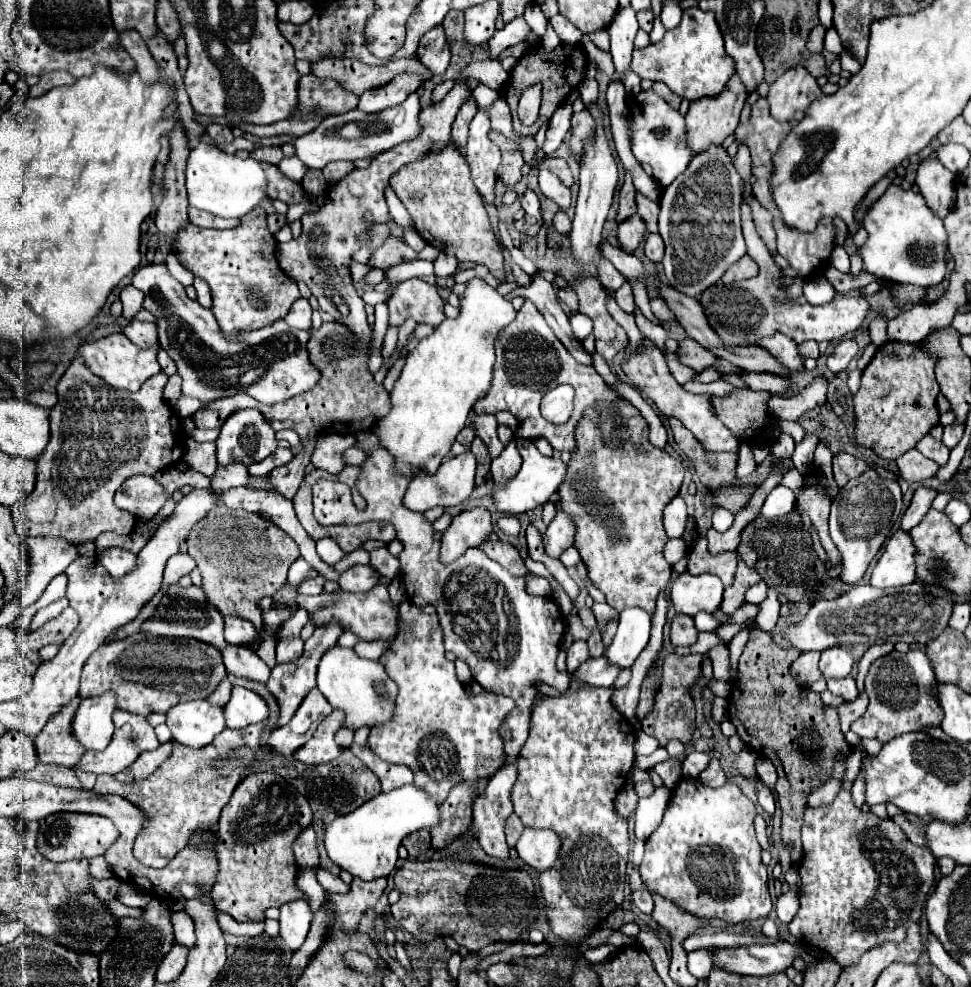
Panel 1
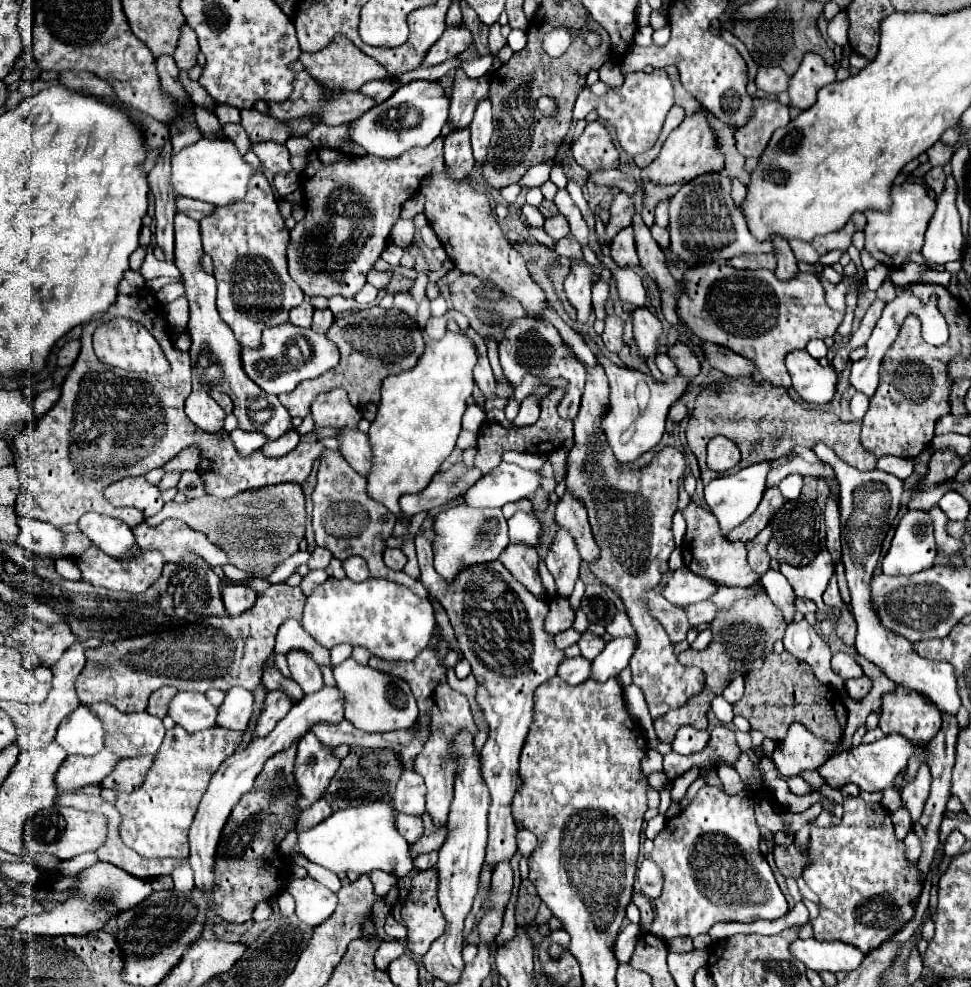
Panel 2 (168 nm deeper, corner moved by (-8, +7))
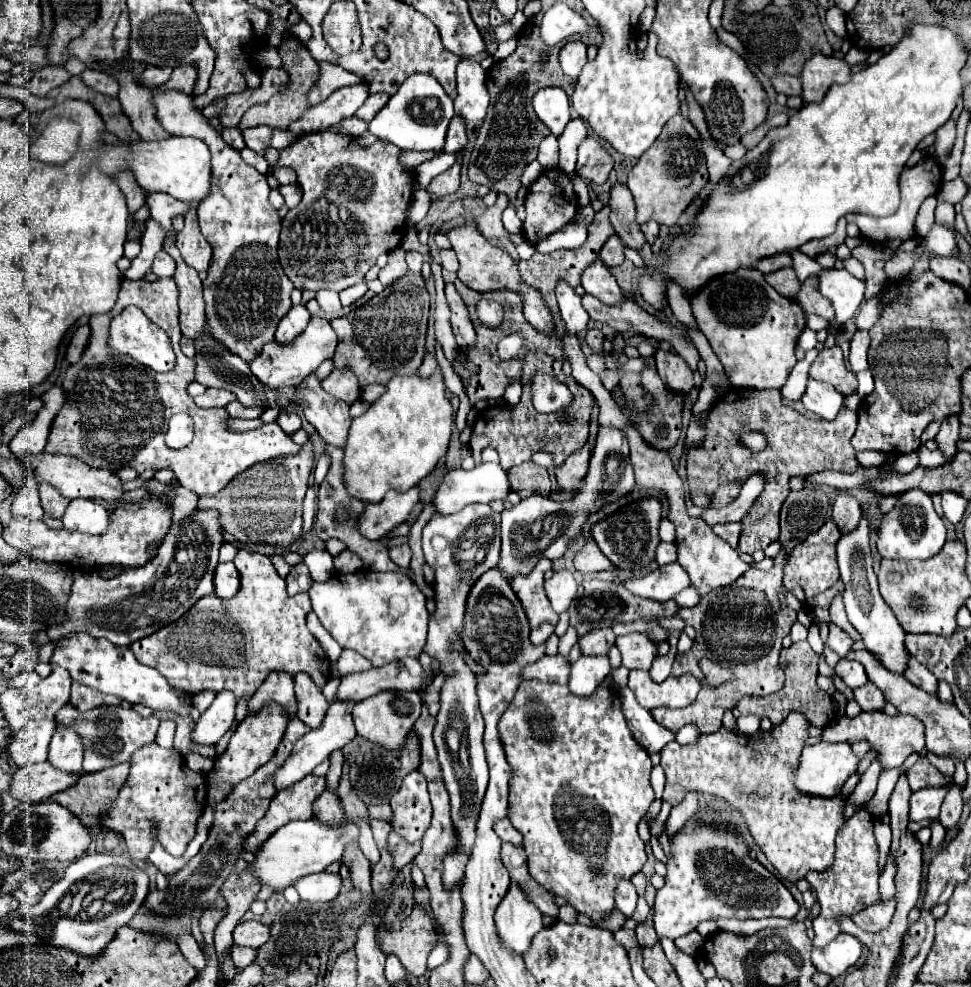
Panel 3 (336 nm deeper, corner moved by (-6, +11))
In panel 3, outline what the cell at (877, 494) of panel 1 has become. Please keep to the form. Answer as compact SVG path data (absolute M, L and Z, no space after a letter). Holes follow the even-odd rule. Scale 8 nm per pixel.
M862 517L858 529L854 533L844 535L838 541L838 565L840 565L840 577L846 585L844 591L844 605L848 613L848 621L858 629L862 635L862 641L868 651L876 653L886 669L892 673L902 673L908 661L908 651L904 647L904 629L898 625L892 609L884 603L880 591L878 591L878 581L872 569L872 551L870 551L870 527L868 521Z

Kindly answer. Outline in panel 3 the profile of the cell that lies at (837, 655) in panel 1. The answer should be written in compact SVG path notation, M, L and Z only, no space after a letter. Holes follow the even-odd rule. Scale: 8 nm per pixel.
M840 659L836 665L836 673L838 677L850 687L850 689L858 689L862 685L868 683L866 671L862 669L862 665L858 661L848 661L848 659Z

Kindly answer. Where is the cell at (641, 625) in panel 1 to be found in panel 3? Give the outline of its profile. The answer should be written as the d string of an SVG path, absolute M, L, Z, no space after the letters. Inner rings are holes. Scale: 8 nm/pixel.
M580 657L570 667L568 689L576 697L588 697L610 673L608 657Z

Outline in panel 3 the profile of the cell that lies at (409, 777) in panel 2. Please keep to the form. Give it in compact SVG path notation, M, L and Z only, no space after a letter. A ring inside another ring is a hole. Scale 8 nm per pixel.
M412 771L400 791L390 799L392 817L388 823L392 829L408 843L422 839L424 831L430 827L432 805L428 797L428 783L420 771Z

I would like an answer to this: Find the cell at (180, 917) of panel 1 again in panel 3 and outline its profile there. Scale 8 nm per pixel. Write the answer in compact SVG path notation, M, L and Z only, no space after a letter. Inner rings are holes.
M244 921L234 929L234 943L246 947L262 947L270 939L270 927L260 921Z

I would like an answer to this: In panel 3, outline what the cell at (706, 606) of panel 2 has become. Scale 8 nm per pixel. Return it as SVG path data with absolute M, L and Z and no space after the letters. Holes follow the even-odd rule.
M584 579L578 585L576 597L572 599L572 605L568 609L570 613L570 625L576 629L578 637L594 631L594 629L602 629L602 627L612 627L616 623L630 623L636 621L638 617L674 617L674 613L678 611L678 605L674 601L654 601L654 599L644 599L638 597L634 593L630 593L626 587L612 583L612 581L600 581L600 579Z

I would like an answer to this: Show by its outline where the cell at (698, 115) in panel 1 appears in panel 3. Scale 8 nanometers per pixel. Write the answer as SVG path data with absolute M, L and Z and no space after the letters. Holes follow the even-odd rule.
M680 115L672 117L654 145L638 159L628 175L628 189L632 191L636 203L636 223L642 225L648 219L658 221L660 225L672 227L680 213L692 203L692 199L700 193L700 189L708 183L706 157L702 153L702 143L698 131L690 125L690 121Z

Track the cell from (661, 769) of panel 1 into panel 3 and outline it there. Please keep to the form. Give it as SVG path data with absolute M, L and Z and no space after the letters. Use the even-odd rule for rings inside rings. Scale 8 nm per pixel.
M790 713L784 723L774 725L772 743L762 745L752 737L752 753L750 753L750 737L736 735L728 729L718 729L712 735L700 735L694 745L678 745L672 741L662 749L662 767L666 771L666 789L662 801L668 801L672 807L678 805L688 791L716 795L720 791L720 799L730 803L736 811L742 813L746 827L754 839L754 843L764 851L772 867L790 883L796 883L806 877L808 871L826 871L834 859L834 839L838 829L844 825L844 805L846 799L836 795L834 799L826 797L806 797L794 789L794 765L798 763L804 741L808 739L808 719L802 713Z

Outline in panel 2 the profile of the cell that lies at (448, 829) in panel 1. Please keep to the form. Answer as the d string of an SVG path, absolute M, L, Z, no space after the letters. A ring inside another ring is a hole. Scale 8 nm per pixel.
M424 811L422 819L424 819L424 835L422 835L420 841L410 845L410 855L412 857L416 857L420 853L438 851L442 847L442 843L446 841L446 837L448 837L448 827L446 825L434 825L428 811Z

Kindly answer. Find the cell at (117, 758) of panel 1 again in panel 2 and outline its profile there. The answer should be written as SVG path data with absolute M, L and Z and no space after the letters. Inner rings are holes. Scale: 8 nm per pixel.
M102 749L92 757L70 755L56 773L56 785L60 791L64 791L64 789L82 789L86 785L100 783L108 773L114 771L118 763L120 757L116 757L110 749Z

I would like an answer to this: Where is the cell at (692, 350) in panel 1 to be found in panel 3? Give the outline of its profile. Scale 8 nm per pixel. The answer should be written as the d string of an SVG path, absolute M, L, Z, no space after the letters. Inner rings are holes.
M658 349L654 353L654 359L656 359L656 365L658 365L658 375L662 377L664 385L670 391L688 393L694 387L694 375L680 355Z

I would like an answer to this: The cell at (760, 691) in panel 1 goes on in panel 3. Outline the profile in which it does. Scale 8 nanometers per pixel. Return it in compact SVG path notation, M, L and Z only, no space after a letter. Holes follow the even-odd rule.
M800 641L794 643L788 649L782 649L780 653L780 665L786 673L786 685L784 689L780 689L778 693L772 695L764 695L764 697L742 697L740 703L736 705L736 709L742 715L758 715L758 717L768 717L774 725L782 723L790 711L800 711L808 717L808 721L814 727L826 727L830 721L834 721L834 705L832 705L832 697L828 693L824 693L818 685L816 685L816 677L818 677L818 655L810 649L808 641Z

